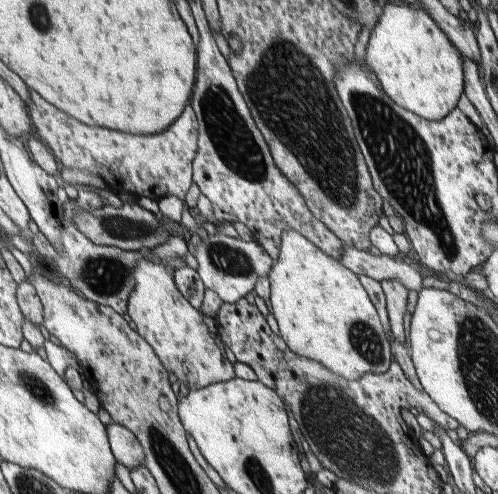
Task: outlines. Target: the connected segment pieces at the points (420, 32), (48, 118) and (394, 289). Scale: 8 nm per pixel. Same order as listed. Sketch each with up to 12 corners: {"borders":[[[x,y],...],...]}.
{"borders":[[[383,8],[364,60],[386,94],[439,121],[464,56],[424,9]],[[30,90],[41,141],[118,195],[184,202],[198,152],[189,105],[157,135],[91,127]],[[384,279],[390,330],[405,345],[402,318],[412,294],[396,279]]]}

